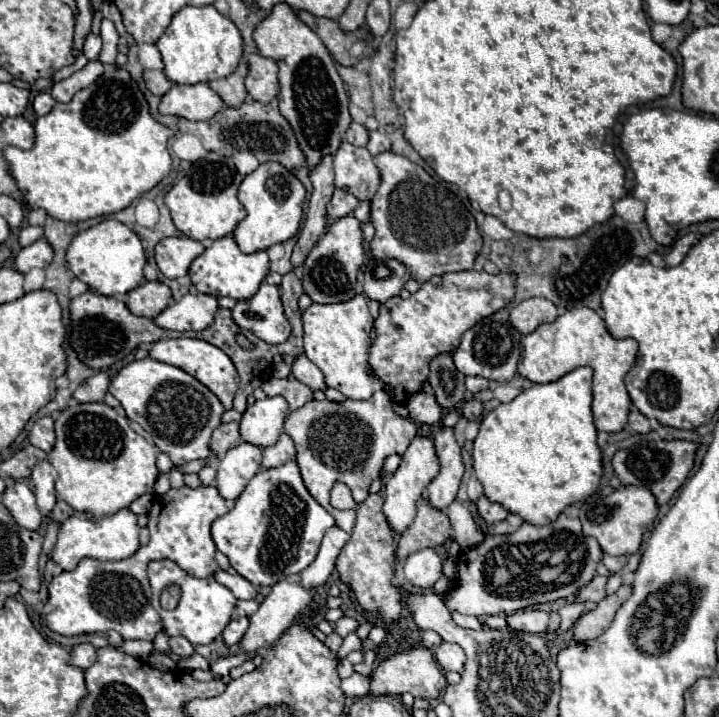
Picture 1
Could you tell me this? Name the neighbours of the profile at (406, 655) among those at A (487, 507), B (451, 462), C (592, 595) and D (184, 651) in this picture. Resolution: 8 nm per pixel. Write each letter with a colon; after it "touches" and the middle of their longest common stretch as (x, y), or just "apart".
A: apart
B: apart
C: apart
D: apart

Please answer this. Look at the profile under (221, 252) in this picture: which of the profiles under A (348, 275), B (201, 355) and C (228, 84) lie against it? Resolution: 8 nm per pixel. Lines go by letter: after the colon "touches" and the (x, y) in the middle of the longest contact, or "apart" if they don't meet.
A: apart
B: apart
C: apart

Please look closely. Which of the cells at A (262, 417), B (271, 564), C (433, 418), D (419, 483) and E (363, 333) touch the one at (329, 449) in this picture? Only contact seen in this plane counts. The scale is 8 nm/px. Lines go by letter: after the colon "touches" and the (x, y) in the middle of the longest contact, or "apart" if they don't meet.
A: touches (285, 420)
B: touches (311, 494)
C: touches (414, 422)
D: touches (409, 443)
E: touches (365, 399)

